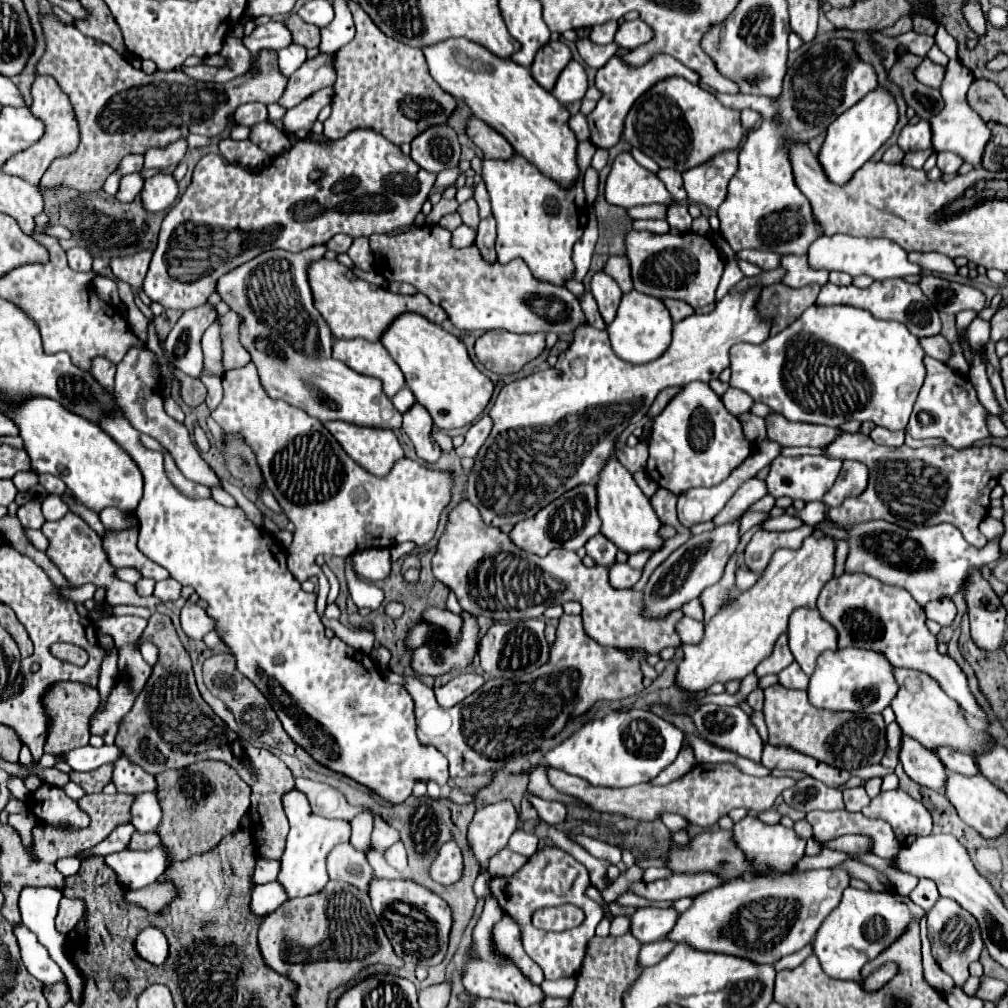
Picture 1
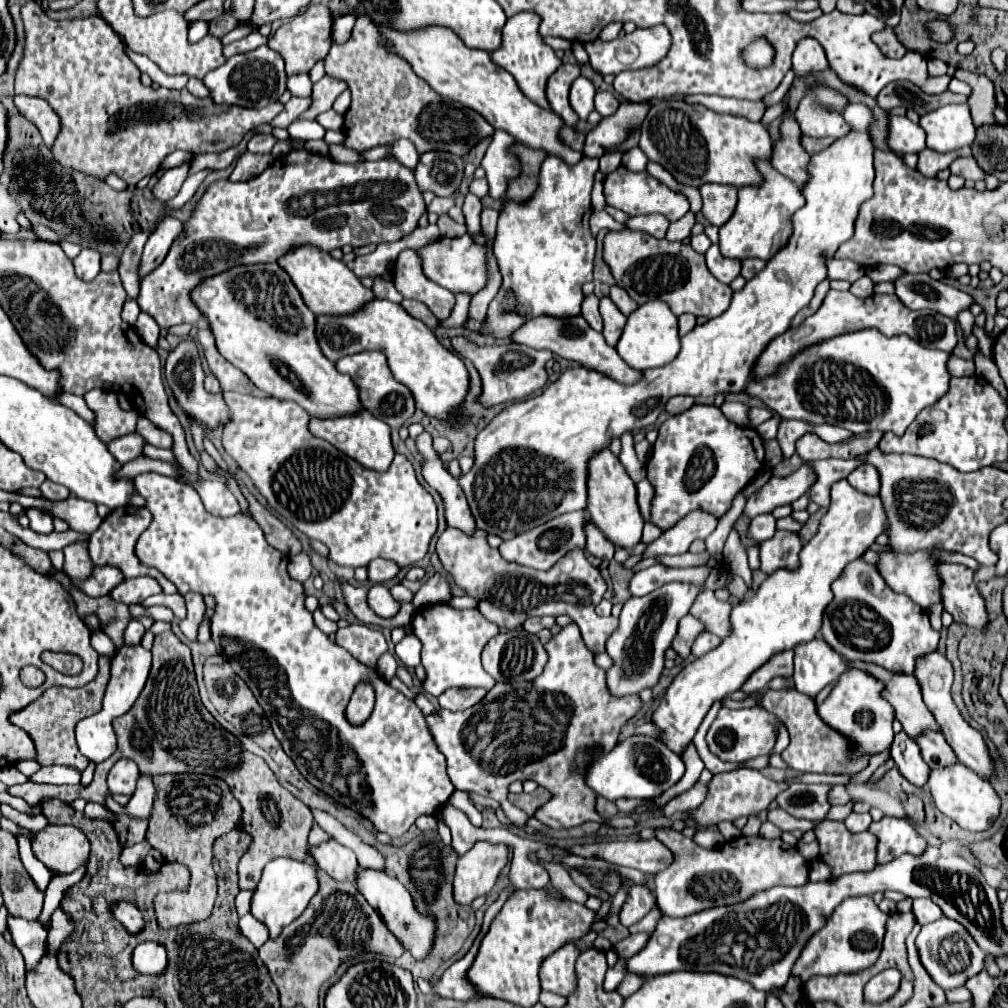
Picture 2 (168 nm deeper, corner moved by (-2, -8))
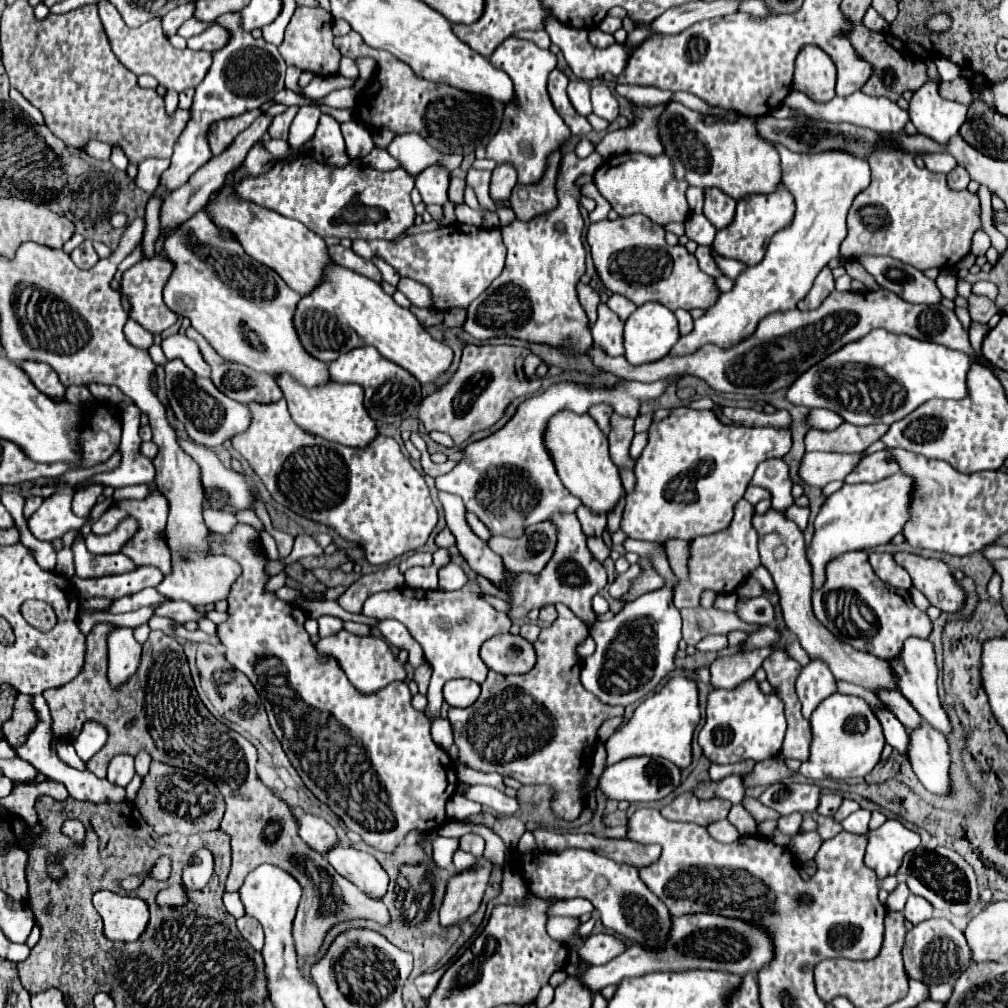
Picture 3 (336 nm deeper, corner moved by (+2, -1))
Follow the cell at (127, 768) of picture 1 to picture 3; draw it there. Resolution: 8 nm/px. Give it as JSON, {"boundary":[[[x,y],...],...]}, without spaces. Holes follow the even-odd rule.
{"boundary":[[[116,755],[108,765],[108,781],[120,787],[126,787],[134,777],[134,757]]]}

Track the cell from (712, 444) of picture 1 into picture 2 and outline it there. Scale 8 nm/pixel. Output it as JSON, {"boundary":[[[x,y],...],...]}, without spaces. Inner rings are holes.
{"boundary":[[[694,404],[690,410],[670,416],[660,426],[646,466],[648,480],[654,486],[650,522],[666,532],[692,510],[708,512],[720,520],[762,464],[764,440],[756,430],[730,422],[720,408]]]}

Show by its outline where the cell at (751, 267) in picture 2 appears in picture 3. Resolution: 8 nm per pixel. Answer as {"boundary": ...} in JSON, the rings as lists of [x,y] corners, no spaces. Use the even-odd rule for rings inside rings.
{"boundary":[[[714,255],[716,257],[716,263],[718,263],[718,267],[724,271],[724,275],[728,275],[728,277],[732,277],[732,279],[736,279],[742,271],[746,271],[746,263],[742,263],[742,261],[736,261],[736,259],[726,259],[726,257],[720,257],[720,255]]]}

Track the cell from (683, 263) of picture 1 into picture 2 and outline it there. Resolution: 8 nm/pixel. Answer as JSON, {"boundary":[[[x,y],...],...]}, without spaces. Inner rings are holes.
{"boundary":[[[624,228],[620,232],[606,234],[602,258],[610,266],[616,284],[624,288],[638,304],[656,298],[666,302],[676,316],[688,312],[694,316],[716,318],[732,300],[730,286],[718,282],[710,274],[704,256],[698,254],[690,244],[658,240],[646,232]]]}

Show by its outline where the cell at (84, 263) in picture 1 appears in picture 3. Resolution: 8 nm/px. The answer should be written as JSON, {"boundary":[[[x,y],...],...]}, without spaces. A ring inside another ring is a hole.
{"boundary":[[[84,241],[82,245],[78,245],[72,253],[70,253],[70,257],[72,257],[72,261],[74,261],[74,265],[78,267],[78,269],[92,269],[96,263],[98,263],[98,253],[94,251],[94,247],[92,247],[92,241]]]}

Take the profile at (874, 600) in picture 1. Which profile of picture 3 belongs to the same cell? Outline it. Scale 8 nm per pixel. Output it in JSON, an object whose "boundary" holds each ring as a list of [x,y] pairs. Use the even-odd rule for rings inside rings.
{"boundary":[[[850,551],[828,563],[826,583],[812,593],[816,619],[840,641],[858,651],[872,653],[882,661],[900,657],[908,637],[928,639],[932,633],[930,617],[920,611],[906,589],[890,587],[872,571],[864,551]]]}

